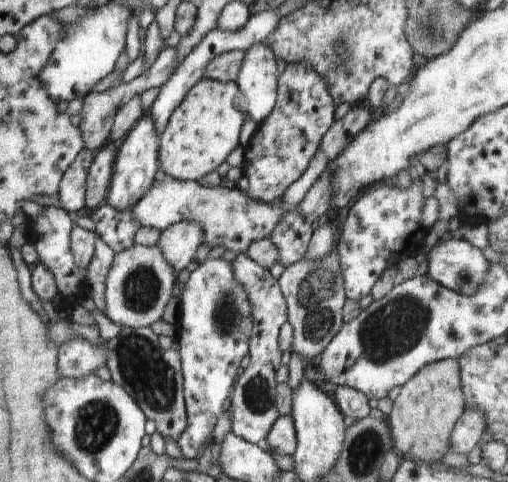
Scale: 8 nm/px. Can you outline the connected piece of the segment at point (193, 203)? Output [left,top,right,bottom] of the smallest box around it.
[130,177,288,254]

